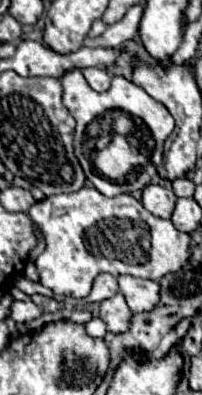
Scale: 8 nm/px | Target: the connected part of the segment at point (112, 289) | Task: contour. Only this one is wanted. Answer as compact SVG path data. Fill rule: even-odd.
M99 274L93 282L91 294L87 296L87 302L101 302L105 298L111 298L117 294L117 278L111 274Z

